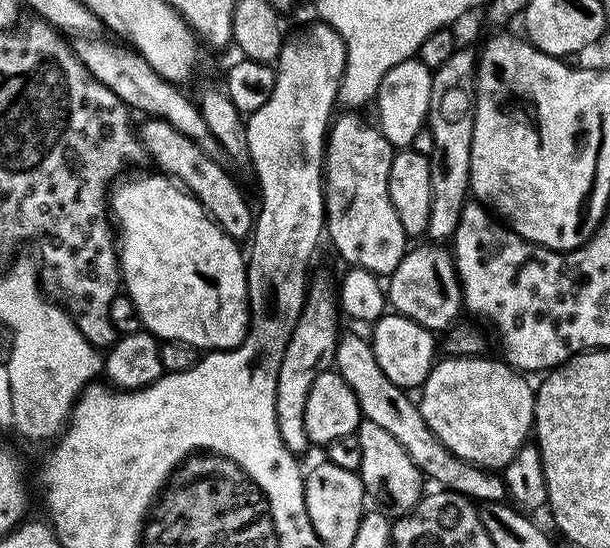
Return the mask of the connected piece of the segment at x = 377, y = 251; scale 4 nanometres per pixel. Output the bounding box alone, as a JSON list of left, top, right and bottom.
[325,114,407,278]

